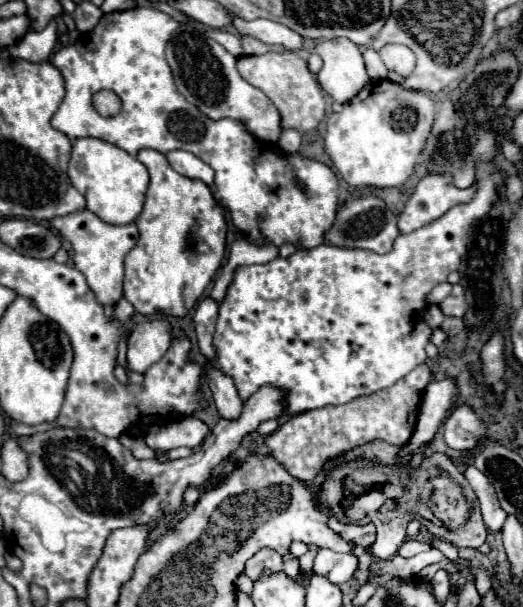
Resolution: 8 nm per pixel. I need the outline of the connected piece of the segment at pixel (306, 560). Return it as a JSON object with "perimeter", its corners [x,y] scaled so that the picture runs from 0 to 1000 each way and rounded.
{"perimeter":[[[597,901],[585,914],[577,914],[570,924],[574,924],[574,944],[589,954],[589,947],[597,944],[597,931],[600,931],[600,918],[604,918],[604,901]]]}

